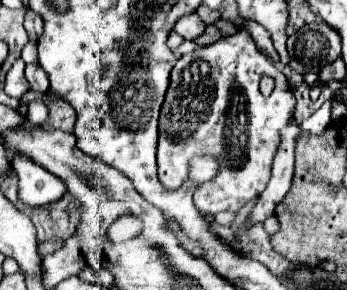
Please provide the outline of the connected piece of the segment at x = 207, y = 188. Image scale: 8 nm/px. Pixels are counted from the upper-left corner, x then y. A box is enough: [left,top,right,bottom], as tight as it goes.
[157,30,295,218]

